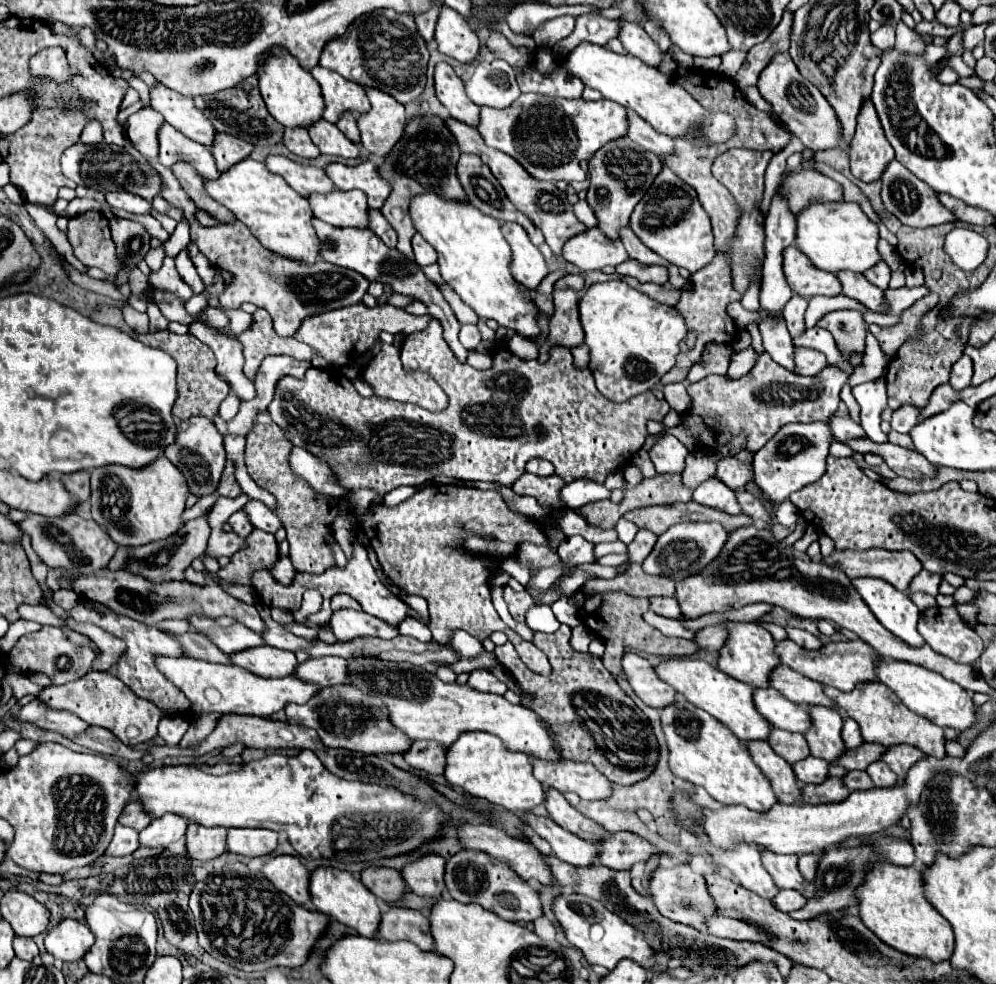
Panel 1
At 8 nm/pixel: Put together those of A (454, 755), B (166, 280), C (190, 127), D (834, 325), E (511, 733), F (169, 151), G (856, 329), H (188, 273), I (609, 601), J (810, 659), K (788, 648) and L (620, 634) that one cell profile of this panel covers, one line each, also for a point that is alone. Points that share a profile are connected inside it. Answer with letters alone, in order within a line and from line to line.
A
B
C
D G
E
F
H
I L
J K

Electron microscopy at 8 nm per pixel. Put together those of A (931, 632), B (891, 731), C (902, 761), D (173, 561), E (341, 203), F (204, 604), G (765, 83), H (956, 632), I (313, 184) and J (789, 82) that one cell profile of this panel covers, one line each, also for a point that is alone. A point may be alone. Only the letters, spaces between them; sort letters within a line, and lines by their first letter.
A H
B
C
D
E
F
G J
I

